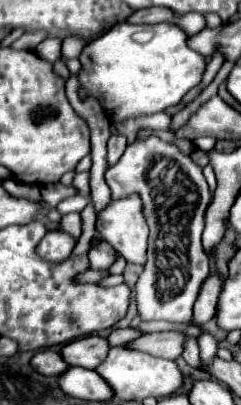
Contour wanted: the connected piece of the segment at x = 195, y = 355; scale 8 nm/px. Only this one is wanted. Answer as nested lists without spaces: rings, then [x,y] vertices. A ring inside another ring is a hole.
[[[185,336],[185,352],[183,352],[183,360],[195,368],[195,370],[201,370],[201,360],[199,360],[199,346],[197,346],[197,340],[191,338],[191,336]]]

